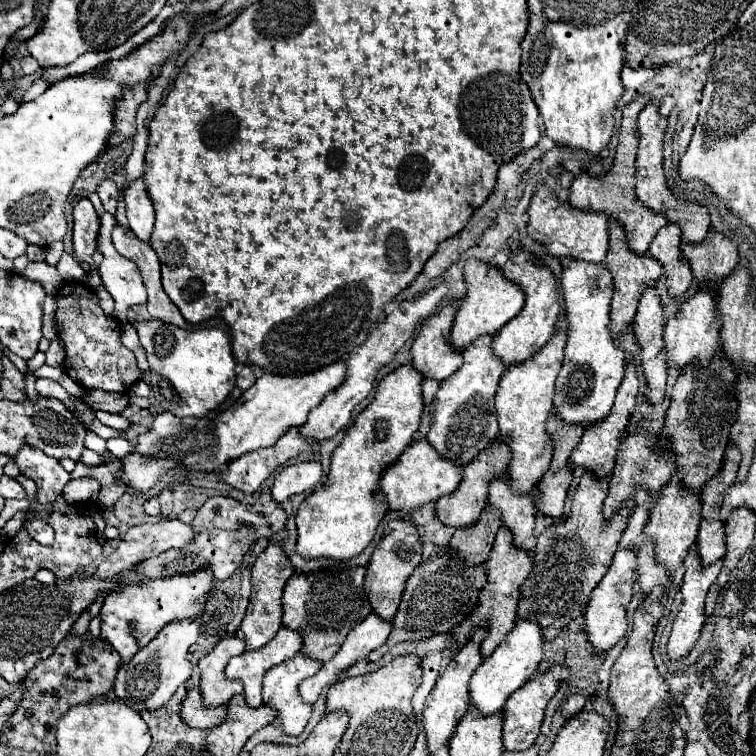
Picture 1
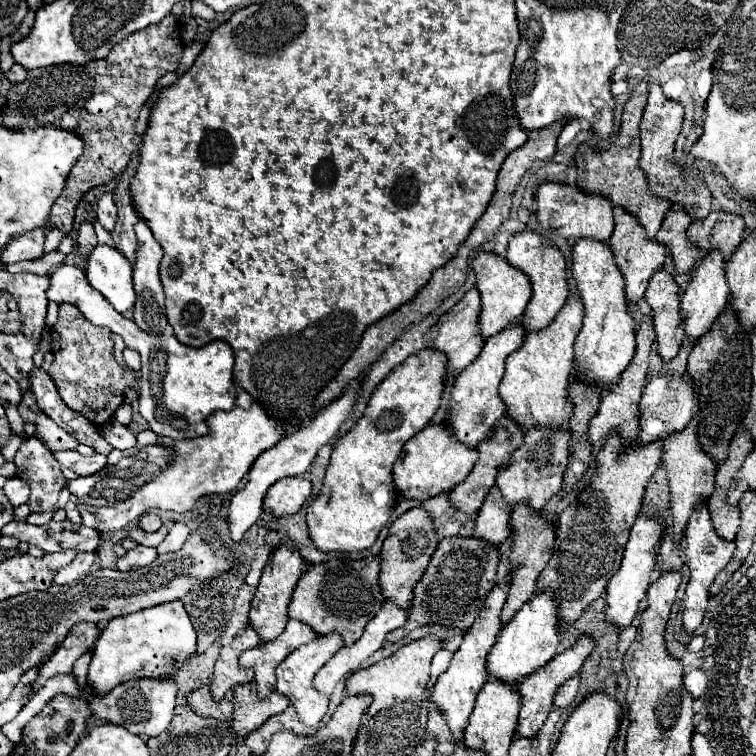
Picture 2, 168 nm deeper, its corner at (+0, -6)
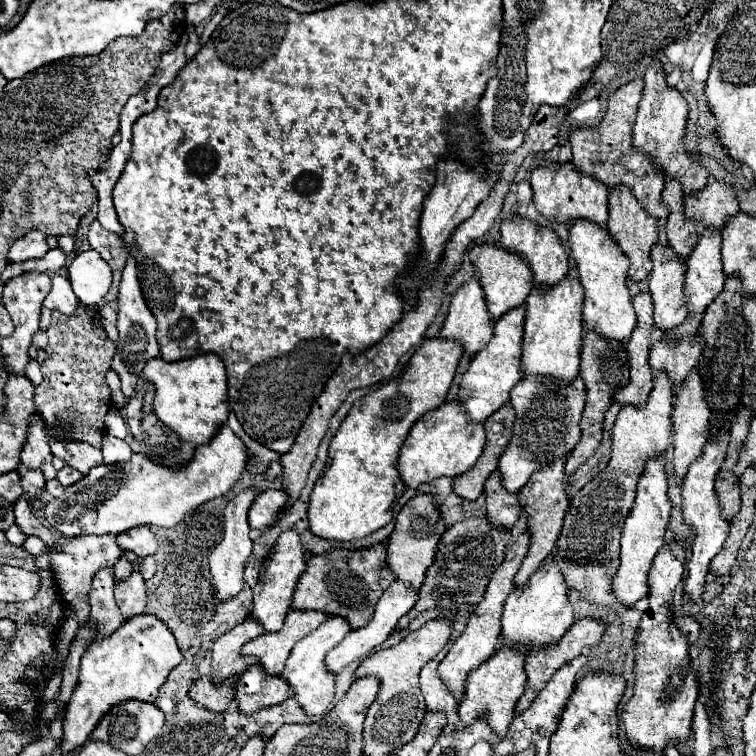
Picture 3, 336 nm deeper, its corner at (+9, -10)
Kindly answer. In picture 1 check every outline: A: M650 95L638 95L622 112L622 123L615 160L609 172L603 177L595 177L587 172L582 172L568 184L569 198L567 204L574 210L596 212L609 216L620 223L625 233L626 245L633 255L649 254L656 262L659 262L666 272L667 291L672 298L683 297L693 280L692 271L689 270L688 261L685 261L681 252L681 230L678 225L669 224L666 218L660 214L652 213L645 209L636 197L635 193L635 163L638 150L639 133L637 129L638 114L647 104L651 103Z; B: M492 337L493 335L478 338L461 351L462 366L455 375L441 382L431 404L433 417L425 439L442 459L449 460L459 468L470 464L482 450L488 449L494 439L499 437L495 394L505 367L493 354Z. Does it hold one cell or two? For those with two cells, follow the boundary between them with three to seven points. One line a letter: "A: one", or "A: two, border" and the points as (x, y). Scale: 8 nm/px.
A: two, border (668, 224), (664, 225), (655, 234), (647, 247), (647, 253)
B: one

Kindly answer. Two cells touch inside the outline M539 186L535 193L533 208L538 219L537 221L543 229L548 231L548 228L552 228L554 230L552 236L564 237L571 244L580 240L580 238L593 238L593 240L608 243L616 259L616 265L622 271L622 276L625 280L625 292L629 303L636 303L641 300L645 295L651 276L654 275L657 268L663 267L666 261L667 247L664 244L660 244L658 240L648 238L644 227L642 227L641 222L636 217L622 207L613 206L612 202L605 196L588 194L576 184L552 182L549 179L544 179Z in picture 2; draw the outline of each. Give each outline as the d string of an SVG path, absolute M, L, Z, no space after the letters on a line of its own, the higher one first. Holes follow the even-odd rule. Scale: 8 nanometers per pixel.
M544 179L535 193L533 208L537 221L545 231L552 228L552 236L561 236L571 244L580 238L593 238L602 243L608 243L614 231L612 202L599 194L588 194L576 184L552 182Z
M613 206L613 217L615 226L608 244L616 259L616 265L622 271L629 303L636 303L645 295L649 280L656 269L663 267L668 249L664 244L660 244L658 240L648 238L641 222L624 208Z

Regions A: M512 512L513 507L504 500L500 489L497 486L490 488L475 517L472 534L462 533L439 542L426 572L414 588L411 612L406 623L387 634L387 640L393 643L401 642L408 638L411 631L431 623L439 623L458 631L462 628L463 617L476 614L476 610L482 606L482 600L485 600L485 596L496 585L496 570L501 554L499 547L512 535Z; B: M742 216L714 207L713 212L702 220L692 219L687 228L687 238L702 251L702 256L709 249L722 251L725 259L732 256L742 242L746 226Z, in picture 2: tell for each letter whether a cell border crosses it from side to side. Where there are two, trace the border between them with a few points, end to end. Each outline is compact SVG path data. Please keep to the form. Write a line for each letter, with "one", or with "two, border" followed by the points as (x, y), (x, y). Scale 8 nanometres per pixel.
A: two, border (471, 534), (490, 541), (498, 547)
B: one

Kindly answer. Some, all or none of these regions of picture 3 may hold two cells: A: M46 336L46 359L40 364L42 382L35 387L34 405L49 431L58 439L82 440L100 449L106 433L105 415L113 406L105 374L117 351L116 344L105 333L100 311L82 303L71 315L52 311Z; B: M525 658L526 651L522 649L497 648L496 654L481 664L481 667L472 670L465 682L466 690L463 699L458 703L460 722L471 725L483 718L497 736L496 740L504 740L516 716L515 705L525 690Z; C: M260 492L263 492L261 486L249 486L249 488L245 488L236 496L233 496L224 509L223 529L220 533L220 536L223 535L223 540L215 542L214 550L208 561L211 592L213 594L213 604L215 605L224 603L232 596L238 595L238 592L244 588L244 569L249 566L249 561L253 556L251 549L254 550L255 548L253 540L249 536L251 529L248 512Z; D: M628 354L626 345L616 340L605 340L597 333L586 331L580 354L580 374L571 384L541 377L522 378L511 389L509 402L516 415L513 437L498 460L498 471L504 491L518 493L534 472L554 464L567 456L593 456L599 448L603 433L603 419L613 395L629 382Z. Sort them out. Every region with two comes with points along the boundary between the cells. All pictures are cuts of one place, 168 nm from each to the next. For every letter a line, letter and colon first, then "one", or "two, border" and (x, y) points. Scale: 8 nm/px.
A: one
B: one
C: one
D: two, border (579, 377), (582, 379), (585, 392), (579, 421), (580, 436), (566, 455)

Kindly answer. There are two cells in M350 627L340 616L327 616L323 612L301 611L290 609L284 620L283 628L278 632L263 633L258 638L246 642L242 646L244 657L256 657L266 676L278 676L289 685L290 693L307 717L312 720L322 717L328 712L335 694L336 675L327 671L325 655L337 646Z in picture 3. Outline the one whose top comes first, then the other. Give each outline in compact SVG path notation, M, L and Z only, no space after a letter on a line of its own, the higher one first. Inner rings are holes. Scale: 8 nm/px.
M290 609L283 628L278 632L263 633L246 642L242 646L242 655L256 657L266 676L279 677L295 644L322 626L327 617L323 612Z
M328 616L322 626L307 634L295 644L289 658L287 658L283 671L279 674L279 677L283 678L289 685L290 693L295 697L297 704L301 706L307 717L311 717L312 720L322 717L331 709L330 704L332 704L335 694L336 675L327 671L324 661L325 655L329 650L337 646L349 631L349 624L344 618Z

